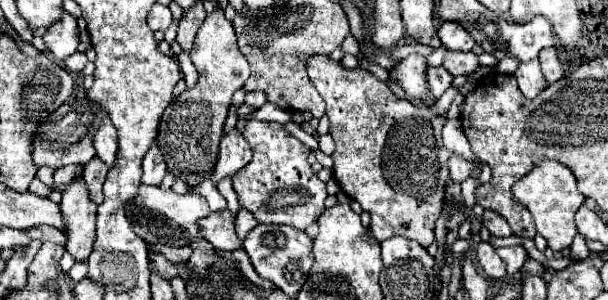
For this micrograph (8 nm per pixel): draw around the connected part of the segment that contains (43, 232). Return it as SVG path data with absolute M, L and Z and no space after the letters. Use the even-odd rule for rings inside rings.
M35 226L35 228L29 228L25 230L25 234L29 234L31 238L39 238L43 242L59 242L59 244L65 244L65 234L59 232L57 228L51 228L51 226Z

